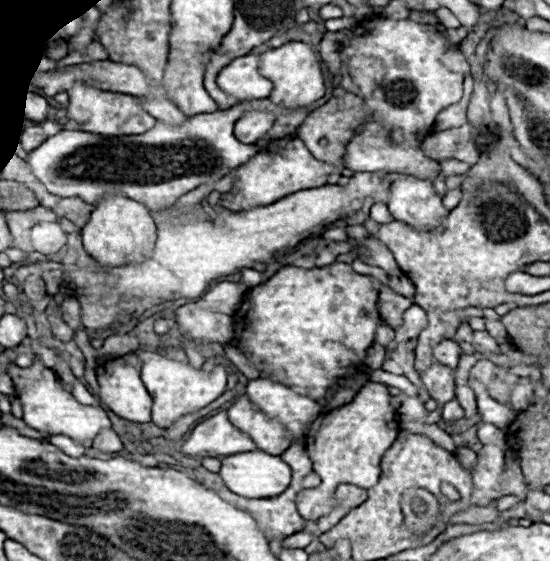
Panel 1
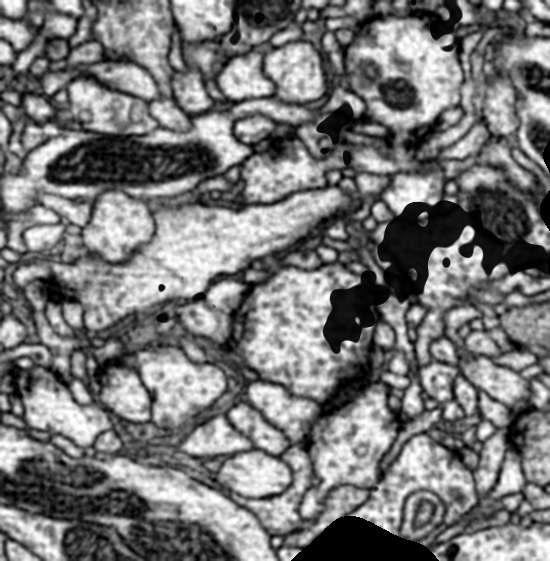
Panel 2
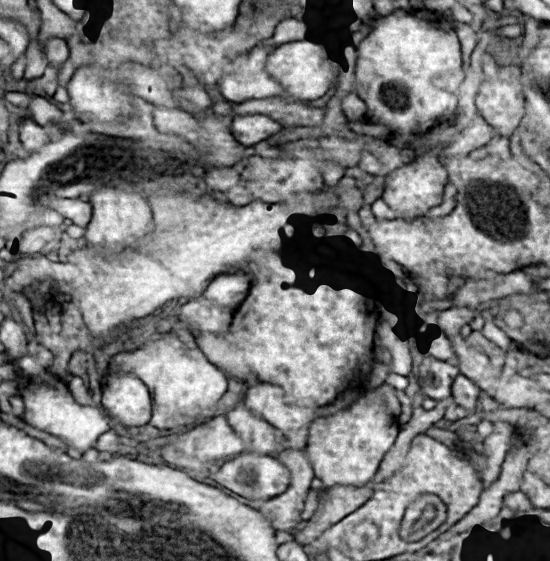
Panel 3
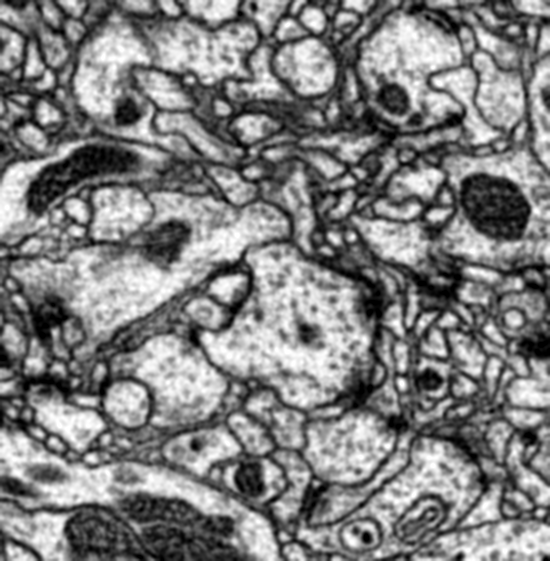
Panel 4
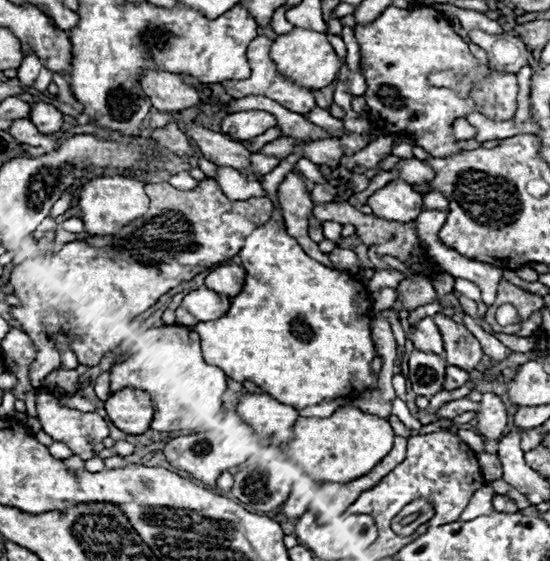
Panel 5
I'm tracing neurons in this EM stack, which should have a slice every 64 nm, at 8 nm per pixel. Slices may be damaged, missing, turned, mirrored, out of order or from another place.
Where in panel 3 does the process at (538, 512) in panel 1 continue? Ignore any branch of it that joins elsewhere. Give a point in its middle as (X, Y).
(541, 497)

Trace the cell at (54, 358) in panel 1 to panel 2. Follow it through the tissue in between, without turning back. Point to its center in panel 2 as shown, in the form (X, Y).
(38, 353)

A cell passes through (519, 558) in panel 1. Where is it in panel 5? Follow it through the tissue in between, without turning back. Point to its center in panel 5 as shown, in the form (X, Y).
(507, 556)

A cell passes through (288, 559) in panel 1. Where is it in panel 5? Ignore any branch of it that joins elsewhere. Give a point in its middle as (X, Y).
(300, 556)

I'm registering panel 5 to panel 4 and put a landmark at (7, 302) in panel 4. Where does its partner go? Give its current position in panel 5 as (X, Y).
(11, 306)

